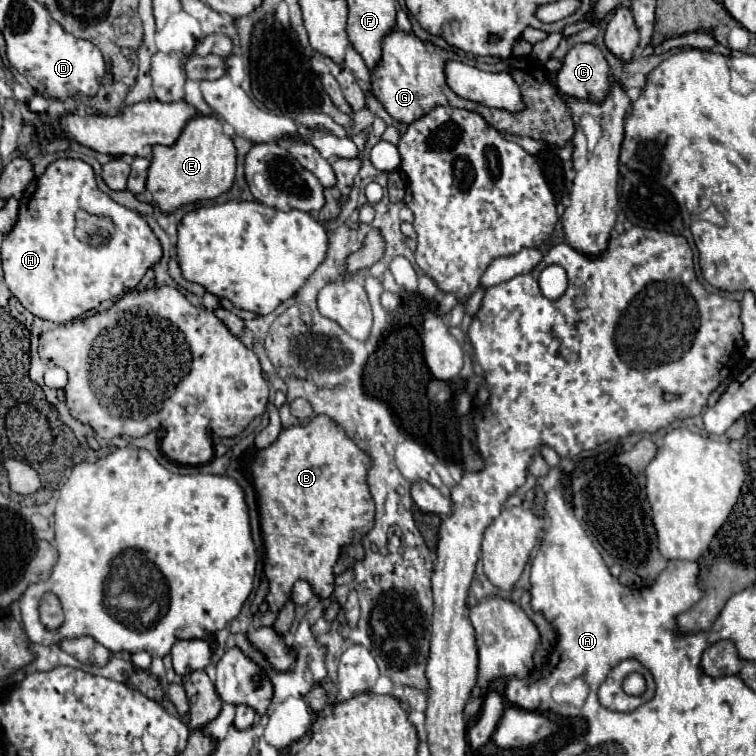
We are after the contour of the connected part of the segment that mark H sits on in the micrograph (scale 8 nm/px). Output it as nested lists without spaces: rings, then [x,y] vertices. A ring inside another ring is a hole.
[[[58,159],[50,163],[42,177],[36,177],[24,191],[20,199],[20,215],[14,229],[4,237],[2,243],[2,269],[4,279],[12,295],[36,317],[48,319],[54,323],[68,323],[90,309],[96,309],[102,301],[120,297],[132,291],[144,273],[162,259],[162,245],[152,233],[148,223],[140,213],[126,209],[102,193],[94,179],[94,169],[78,159]],[[86,211],[90,215],[110,217],[114,221],[114,233],[100,247],[82,243],[74,235],[74,215]]]

